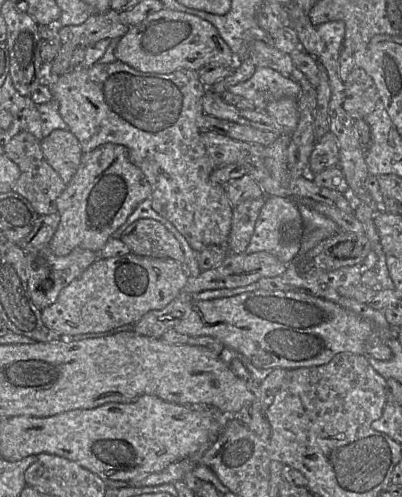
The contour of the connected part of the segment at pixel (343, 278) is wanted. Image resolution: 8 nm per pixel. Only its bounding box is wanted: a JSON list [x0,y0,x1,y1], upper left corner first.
[281,248,376,303]

